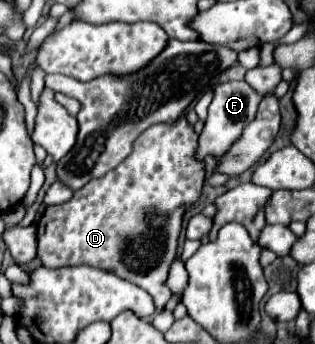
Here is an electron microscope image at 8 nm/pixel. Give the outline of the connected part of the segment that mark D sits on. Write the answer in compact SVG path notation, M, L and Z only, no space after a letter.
M180 118L176 124L150 126L136 140L134 152L116 170L84 184L84 188L74 192L72 200L46 208L44 216L38 222L36 256L48 268L88 264L102 270L110 270L116 276L144 288L152 296L156 310L160 312L172 296L166 284L166 276L170 262L176 258L182 214L190 204L198 200L204 184L204 162L198 162L194 158L196 146L198 134L186 122L186 118Z

